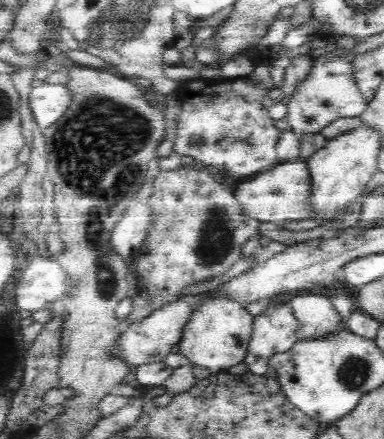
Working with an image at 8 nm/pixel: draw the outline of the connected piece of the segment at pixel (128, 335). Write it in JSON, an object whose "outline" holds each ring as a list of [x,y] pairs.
{"outline":[[[198,296],[186,297],[182,301],[166,305],[166,307],[156,311],[154,315],[146,317],[146,319],[125,326],[124,335],[122,335],[122,341],[120,341],[121,356],[134,368],[137,365],[142,365],[142,363],[154,363],[154,361],[165,359],[166,355],[171,353],[171,349],[179,344],[181,332],[185,325],[184,321],[191,313],[191,304],[198,299]]]}

